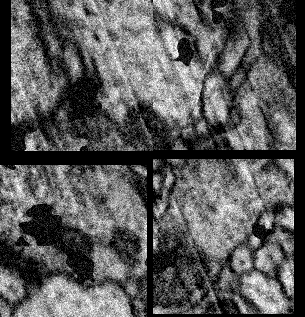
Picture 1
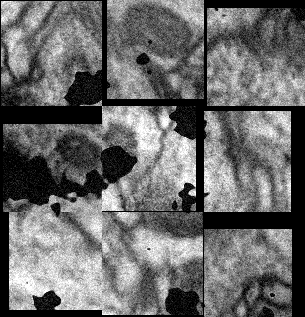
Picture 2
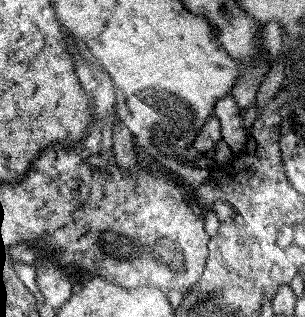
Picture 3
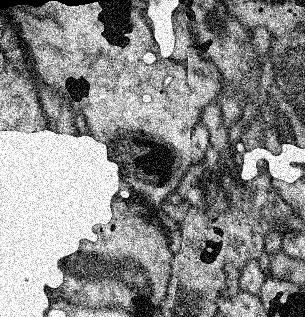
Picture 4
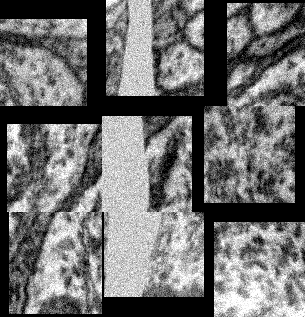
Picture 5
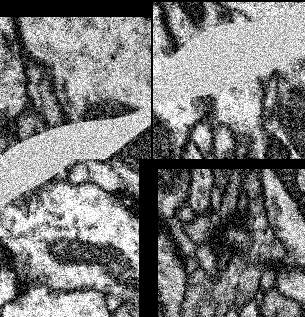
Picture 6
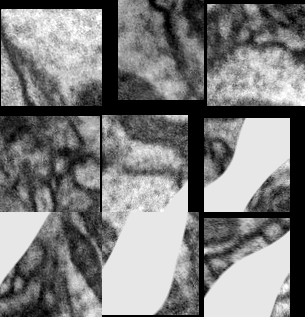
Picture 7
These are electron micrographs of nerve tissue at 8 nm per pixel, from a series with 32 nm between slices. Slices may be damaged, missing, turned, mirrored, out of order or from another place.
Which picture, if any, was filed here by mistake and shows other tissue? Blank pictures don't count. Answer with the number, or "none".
5

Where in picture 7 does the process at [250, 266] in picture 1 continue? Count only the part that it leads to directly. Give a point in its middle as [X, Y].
[44, 197]

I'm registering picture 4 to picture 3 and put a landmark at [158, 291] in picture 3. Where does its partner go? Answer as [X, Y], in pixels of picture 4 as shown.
[121, 308]

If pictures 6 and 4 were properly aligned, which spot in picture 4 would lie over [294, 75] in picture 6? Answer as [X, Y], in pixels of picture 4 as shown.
[291, 39]

